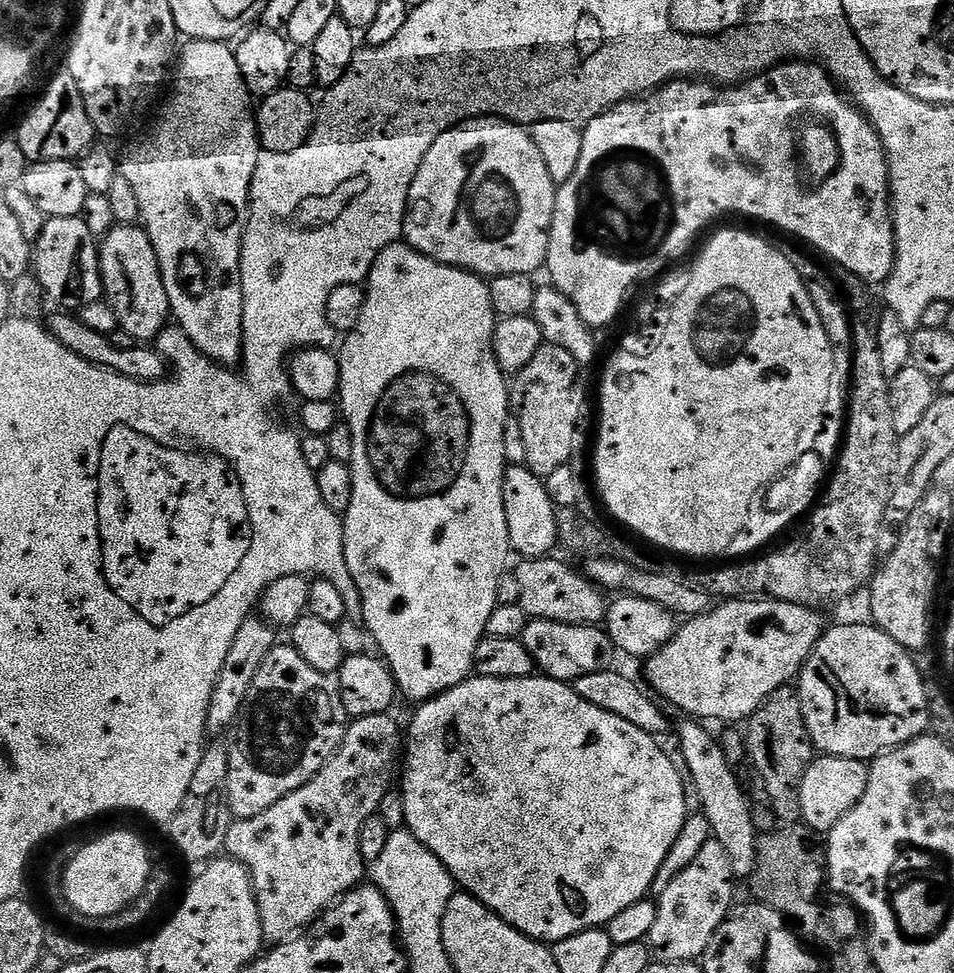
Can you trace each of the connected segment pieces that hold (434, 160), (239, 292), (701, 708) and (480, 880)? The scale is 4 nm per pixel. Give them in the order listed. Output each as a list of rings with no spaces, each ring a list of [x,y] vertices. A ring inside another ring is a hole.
[[[478,116],[446,129],[436,139],[434,146],[426,150],[426,158],[422,158],[422,166],[418,166],[418,174],[410,186],[408,213],[404,216],[402,236],[408,247],[415,248],[424,256],[430,256],[443,264],[453,264],[455,268],[466,268],[485,278],[514,273],[536,274],[548,262],[548,231],[552,229],[557,191],[558,185],[550,178],[550,170],[546,170],[546,158],[542,158],[538,146],[534,146],[534,138],[527,127],[495,116]]]
[[[188,40],[183,43],[176,60],[176,69],[169,94],[164,116],[169,121],[170,127],[176,130],[181,129],[184,135],[189,136],[188,144],[180,144],[177,148],[171,148],[164,141],[168,136],[167,130],[160,128],[156,132],[160,141],[157,144],[144,144],[141,148],[134,149],[125,160],[121,159],[119,161],[118,172],[126,182],[130,182],[130,187],[133,188],[134,194],[138,197],[142,227],[148,233],[151,245],[154,246],[163,285],[166,286],[169,309],[172,311],[173,319],[178,320],[179,329],[209,360],[213,360],[222,366],[224,364],[230,366],[234,363],[237,365],[243,359],[244,337],[244,284],[241,282],[241,242],[244,240],[244,231],[247,228],[254,170],[258,166],[258,158],[262,151],[259,132],[256,128],[254,104],[251,104],[251,102],[253,103],[252,95],[242,78],[235,51],[227,43],[216,40]]]
[[[728,598],[717,604],[717,608],[687,617],[670,642],[647,657],[647,687],[661,701],[669,700],[688,712],[689,717],[704,722],[743,721],[764,705],[767,696],[799,677],[826,623],[815,607],[789,600]]]
[[[472,674],[453,688],[423,701],[417,708],[420,709],[413,714],[412,725],[406,728],[406,759],[402,764],[404,822],[407,831],[413,832],[418,842],[427,846],[444,863],[463,891],[481,900],[510,926],[537,942],[555,942],[587,928],[607,926],[616,915],[649,895],[668,851],[675,846],[676,839],[684,832],[684,823],[690,819],[684,780],[669,753],[660,749],[656,741],[659,739],[653,733],[634,726],[634,722],[626,722],[626,718],[618,718],[618,714],[610,714],[610,710],[602,710],[586,702],[571,683],[553,680],[545,674],[526,678]]]

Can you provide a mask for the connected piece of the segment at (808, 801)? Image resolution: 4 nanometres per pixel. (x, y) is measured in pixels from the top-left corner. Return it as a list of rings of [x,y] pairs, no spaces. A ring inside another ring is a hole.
[[[817,755],[802,778],[802,790],[798,801],[799,819],[817,834],[827,834],[866,794],[869,765],[862,760],[841,756]]]

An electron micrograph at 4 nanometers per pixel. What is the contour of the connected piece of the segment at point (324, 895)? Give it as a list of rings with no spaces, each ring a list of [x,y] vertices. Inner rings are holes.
[[[381,714],[378,716],[362,716],[353,719],[348,725],[348,733],[344,735],[344,743],[339,748],[339,751],[329,760],[324,768],[321,768],[320,771],[312,777],[312,779],[306,781],[302,787],[298,790],[294,790],[286,798],[274,802],[274,806],[262,810],[262,814],[236,818],[231,821],[226,839],[226,852],[229,857],[239,861],[240,864],[245,864],[248,868],[248,873],[252,879],[252,889],[254,890],[256,901],[258,902],[258,910],[260,911],[260,921],[262,922],[265,941],[283,942],[289,939],[293,934],[299,933],[305,926],[311,925],[321,913],[331,908],[344,893],[352,891],[353,888],[357,887],[357,885],[365,879],[366,861],[362,858],[362,854],[358,850],[358,830],[362,830],[362,822],[366,822],[366,818],[370,818],[379,813],[382,798],[393,787],[392,775],[394,775],[395,772],[397,775],[398,761],[402,756],[402,728],[399,728],[390,717],[391,715]]]

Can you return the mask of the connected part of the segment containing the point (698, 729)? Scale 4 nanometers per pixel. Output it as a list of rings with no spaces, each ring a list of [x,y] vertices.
[[[685,719],[680,728],[680,742],[678,748],[685,755],[689,767],[689,780],[698,788],[701,799],[700,812],[708,819],[712,827],[711,835],[722,846],[726,846],[726,854],[730,854],[730,864],[737,878],[751,877],[756,868],[756,820],[752,817],[752,804],[724,753],[724,748],[707,732],[703,723],[695,719]]]

